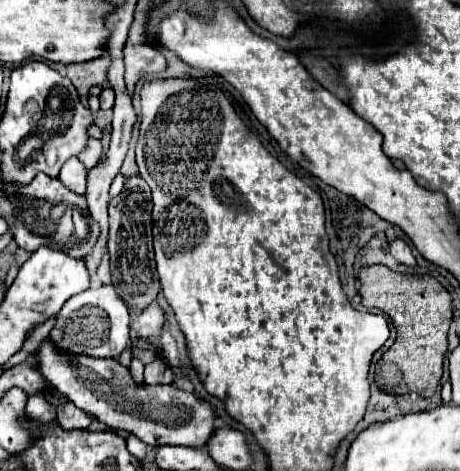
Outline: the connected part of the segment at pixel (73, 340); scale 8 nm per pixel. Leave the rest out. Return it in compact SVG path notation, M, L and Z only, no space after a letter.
M98 286L88 288L82 294L70 298L62 310L58 312L56 326L50 332L52 342L58 350L72 352L72 354L88 354L96 358L116 358L130 342L128 336L130 320L128 320L128 306L116 294L114 286Z

